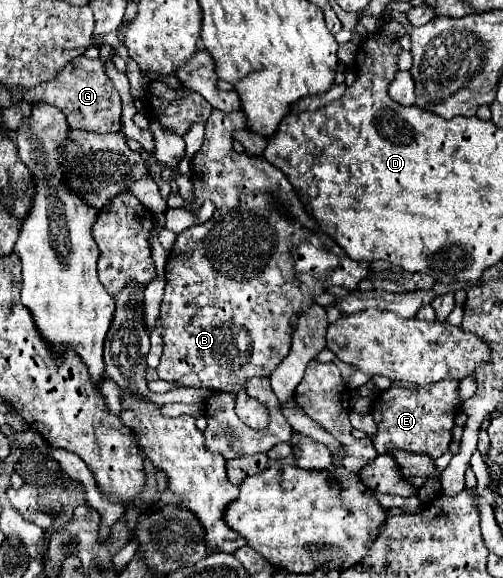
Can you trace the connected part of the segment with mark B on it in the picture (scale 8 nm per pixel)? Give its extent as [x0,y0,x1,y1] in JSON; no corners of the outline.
[158,110,366,429]

